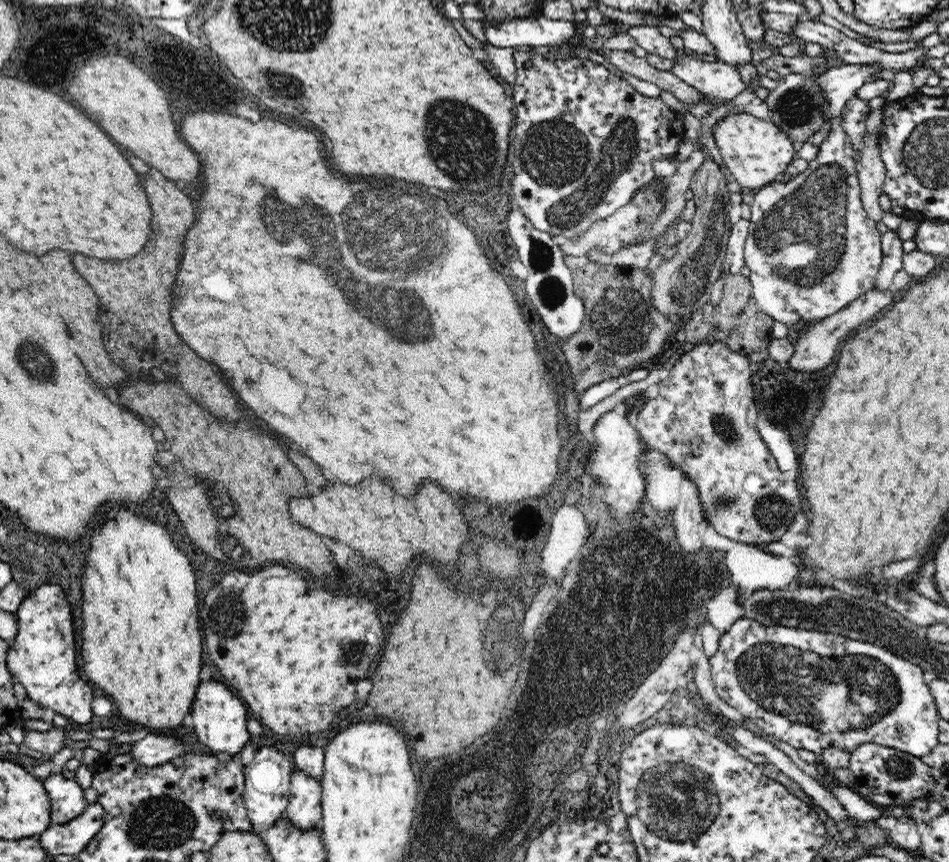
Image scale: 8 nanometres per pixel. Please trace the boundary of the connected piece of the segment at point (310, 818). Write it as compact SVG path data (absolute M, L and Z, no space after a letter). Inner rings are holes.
M304 771L291 774L291 790L283 816L298 829L320 829L322 818L321 782Z

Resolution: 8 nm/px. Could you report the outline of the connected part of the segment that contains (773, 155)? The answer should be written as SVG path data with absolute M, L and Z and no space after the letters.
M732 112L722 120L720 120L712 129L714 142L720 151L723 160L722 165L732 179L738 181L740 186L746 186L750 190L758 190L770 185L776 180L776 176L780 176L784 172L786 176L786 166L793 161L794 146L790 137L783 132L774 122L757 118L750 113Z

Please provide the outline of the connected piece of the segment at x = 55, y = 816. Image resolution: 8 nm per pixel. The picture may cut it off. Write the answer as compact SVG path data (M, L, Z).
M51 773L42 782L49 794L53 824L74 820L89 805L84 797L84 789L75 780L65 778L62 773Z

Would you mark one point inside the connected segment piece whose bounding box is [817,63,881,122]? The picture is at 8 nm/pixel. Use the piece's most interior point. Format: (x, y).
(838, 84)

